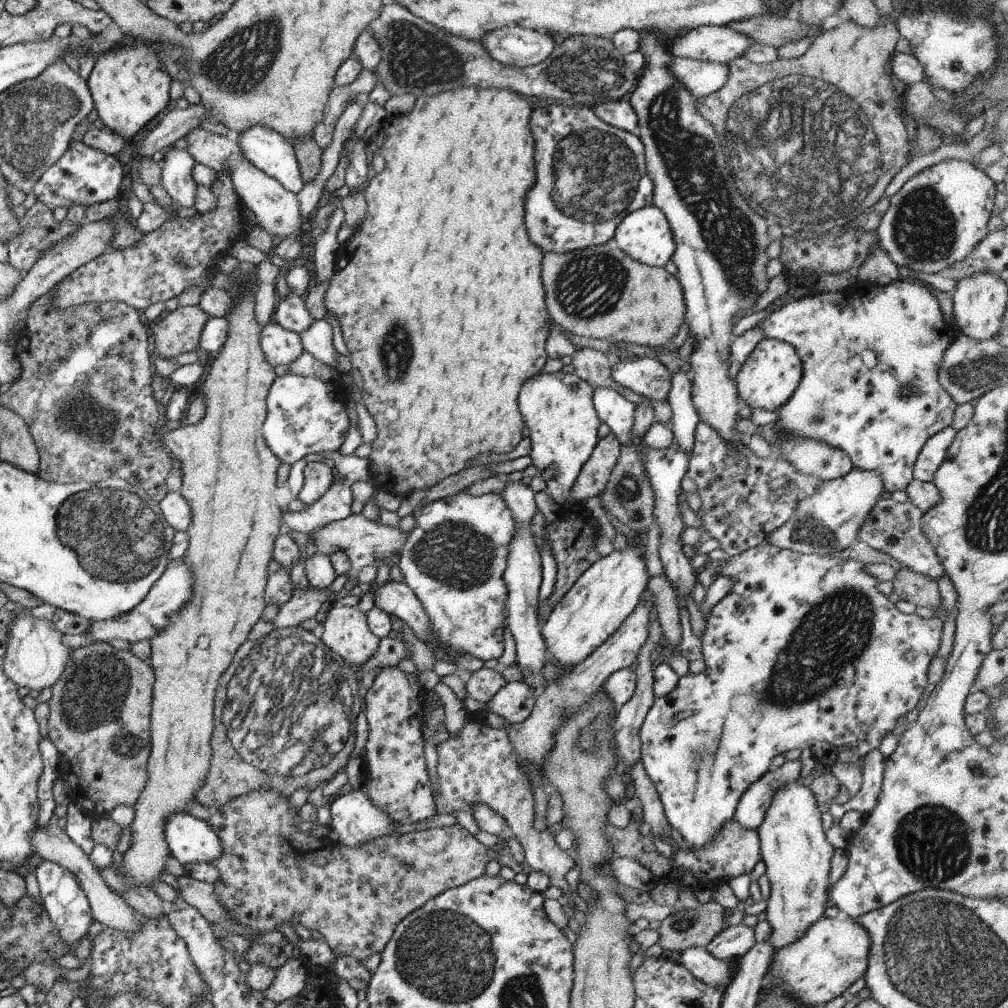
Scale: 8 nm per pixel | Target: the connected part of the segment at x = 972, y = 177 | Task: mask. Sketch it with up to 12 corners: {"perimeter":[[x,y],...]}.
{"perimeter":[[945,158],[890,197],[877,244],[927,277],[989,233],[996,184]]}

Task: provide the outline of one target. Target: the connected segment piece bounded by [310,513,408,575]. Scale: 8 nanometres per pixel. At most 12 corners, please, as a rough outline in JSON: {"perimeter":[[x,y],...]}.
{"perimeter":[[362,513],[322,525],[317,552],[342,551],[355,575],[401,552],[407,534]]}

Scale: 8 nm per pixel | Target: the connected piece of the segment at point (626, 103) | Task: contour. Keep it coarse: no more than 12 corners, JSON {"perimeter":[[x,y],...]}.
{"perimeter":[[609,100],[592,109],[600,120],[639,134],[629,100]]}

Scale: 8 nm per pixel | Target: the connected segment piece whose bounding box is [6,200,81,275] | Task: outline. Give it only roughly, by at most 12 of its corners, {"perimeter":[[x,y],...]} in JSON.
{"perimeter":[[38,200],[6,246],[23,275],[81,227]]}

